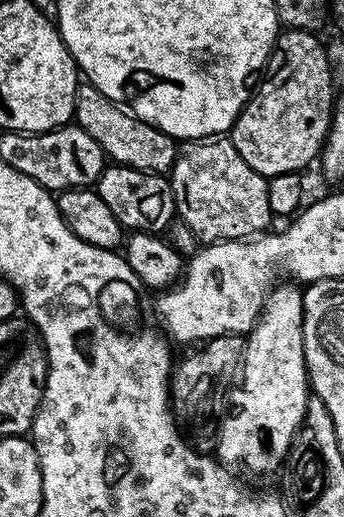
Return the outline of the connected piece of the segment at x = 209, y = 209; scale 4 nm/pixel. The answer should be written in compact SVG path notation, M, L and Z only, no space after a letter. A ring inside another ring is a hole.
M206 138L182 143L177 153L177 161L171 169L171 183L177 203L176 215L193 231L198 241L243 240L264 233L270 227L268 224L271 213L267 206L269 181L251 170L251 166L247 166L243 158L239 158L239 150L235 150L232 139Z

